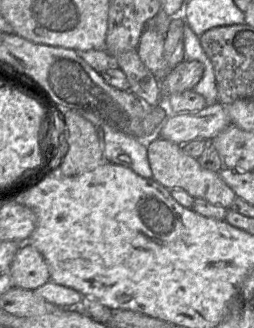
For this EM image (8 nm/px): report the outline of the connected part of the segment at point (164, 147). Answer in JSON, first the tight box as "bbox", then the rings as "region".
{"bbox":[146,138,237,210],"region":[[[162,138],[154,141],[146,141],[147,158],[155,182],[168,190],[182,189],[191,197],[207,201],[226,210],[231,208],[237,197],[228,185],[221,179],[218,173],[203,169],[197,159],[188,156],[181,146]]]}

